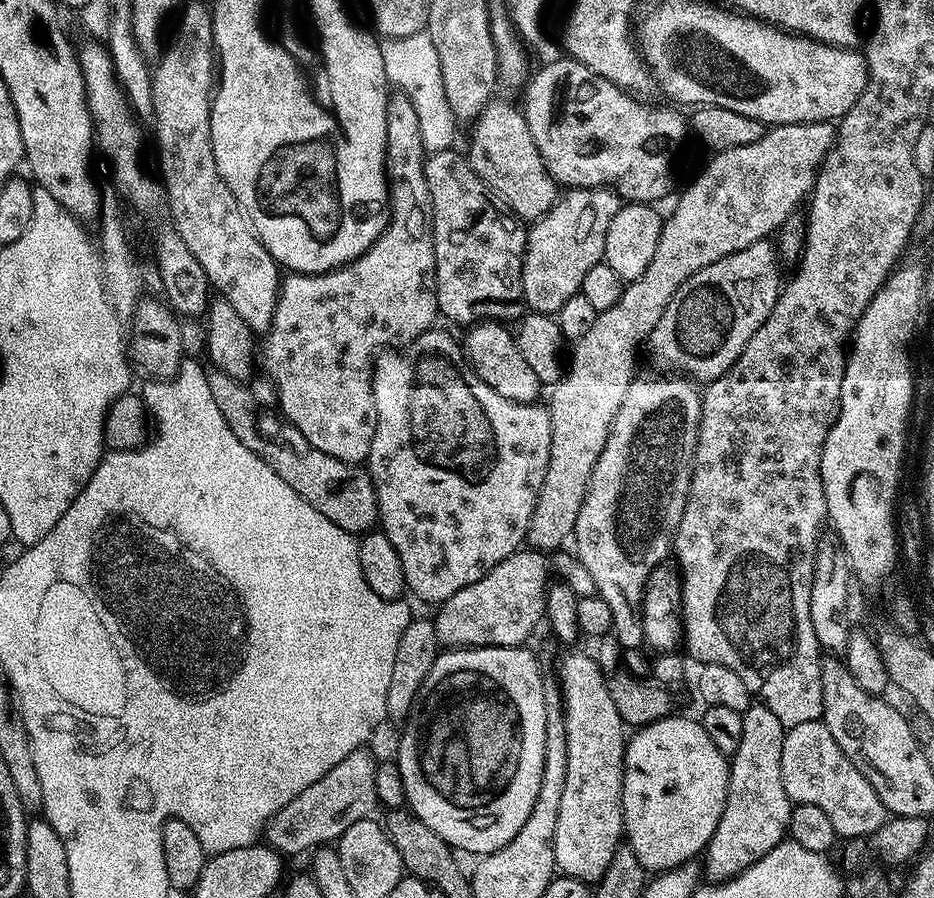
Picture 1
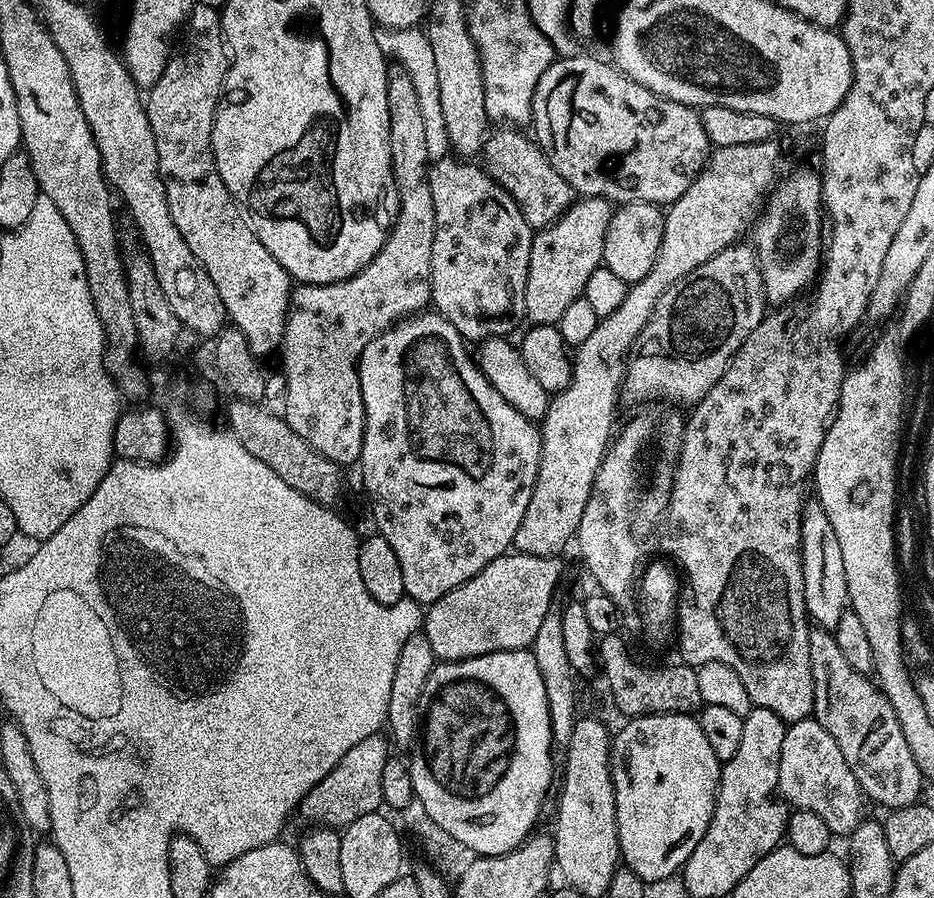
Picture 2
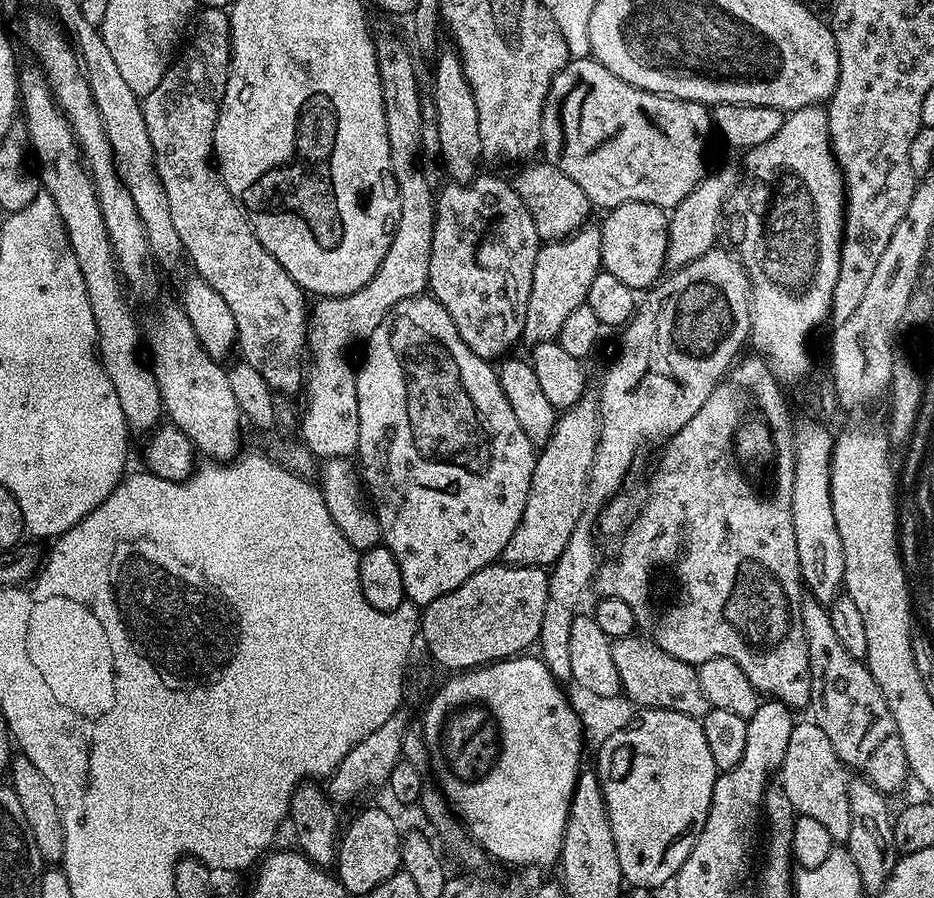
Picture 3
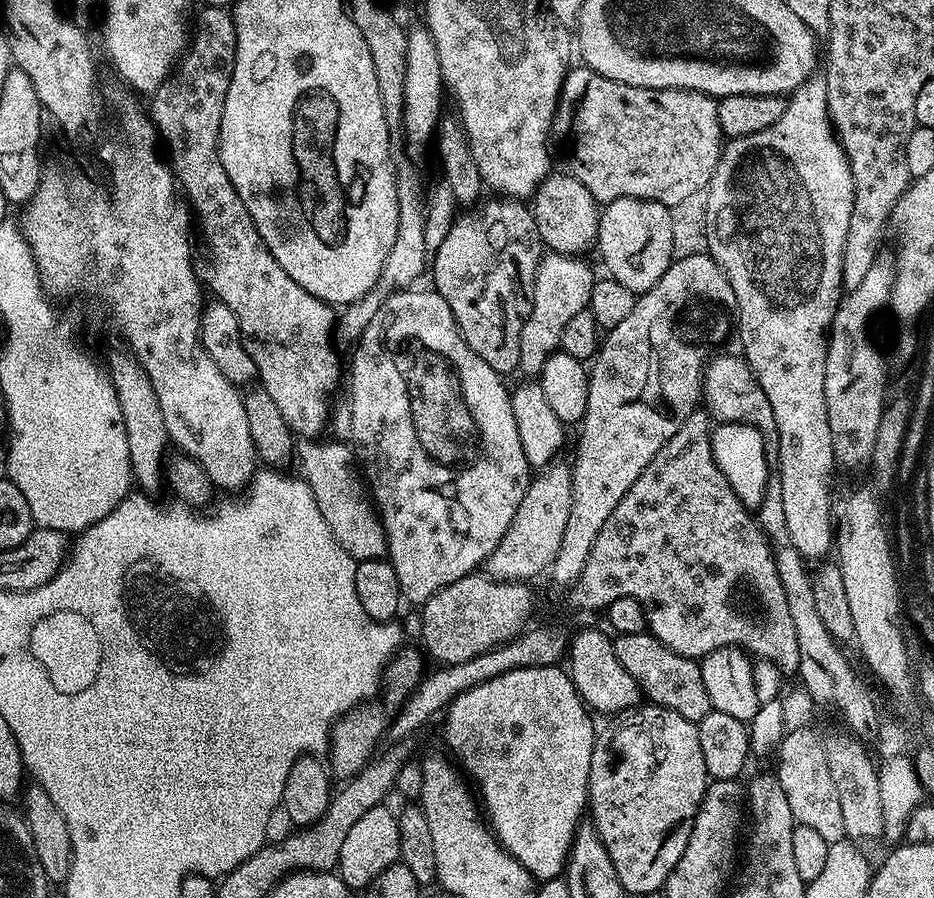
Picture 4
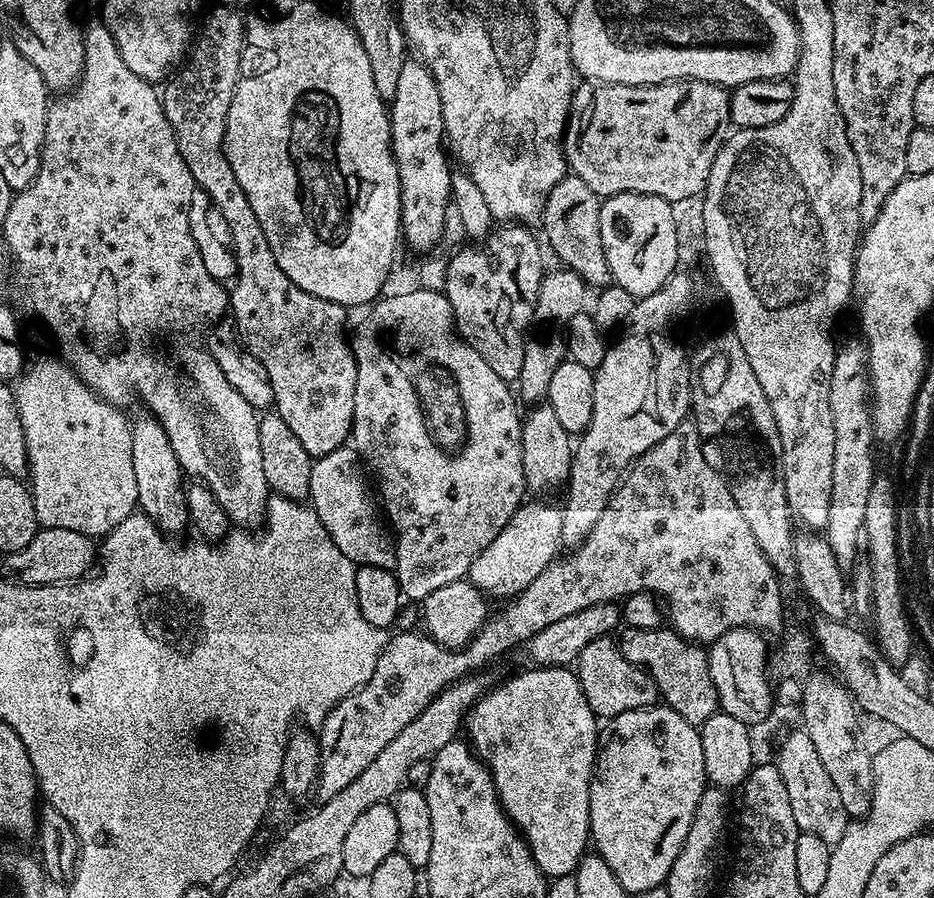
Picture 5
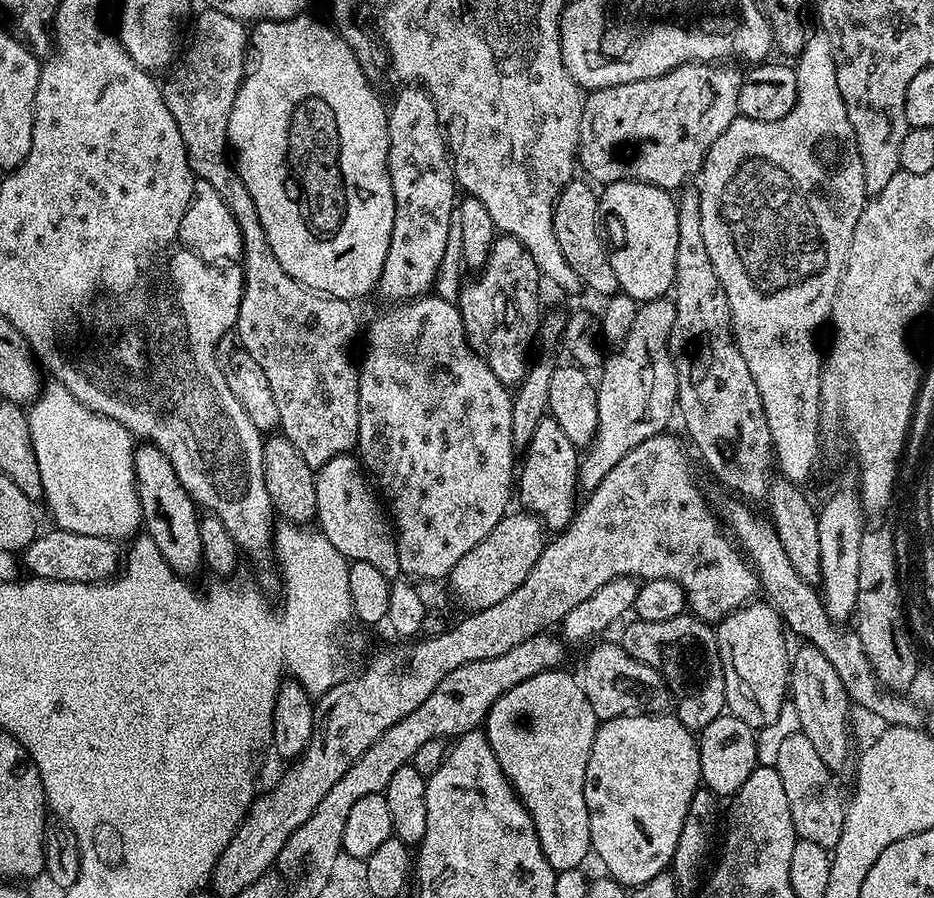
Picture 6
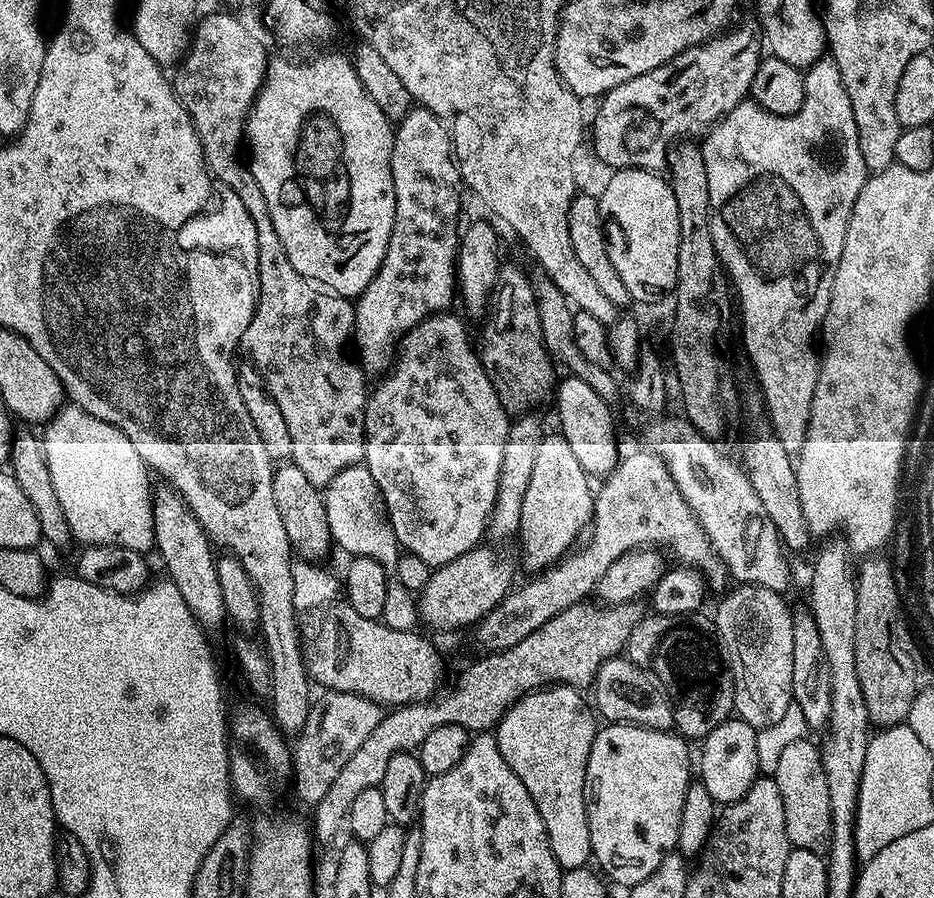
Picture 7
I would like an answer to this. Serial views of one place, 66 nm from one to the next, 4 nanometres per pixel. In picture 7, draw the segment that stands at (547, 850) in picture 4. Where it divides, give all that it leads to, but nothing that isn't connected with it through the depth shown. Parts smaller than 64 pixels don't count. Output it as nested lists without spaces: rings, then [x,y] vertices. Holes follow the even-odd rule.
[[[567,684],[539,688],[536,692],[523,696],[514,706],[510,706],[494,729],[496,744],[502,750],[502,758],[510,762],[510,770],[514,770],[514,774],[522,778],[522,786],[530,790],[530,798],[534,798],[534,806],[538,806],[538,814],[542,814],[542,822],[550,838],[550,850],[564,870],[585,867],[593,859],[590,826],[584,801],[584,779],[590,758],[590,746],[596,737],[598,723],[596,724],[597,717],[589,701],[584,701],[580,696],[583,695],[577,689],[569,688]]]

